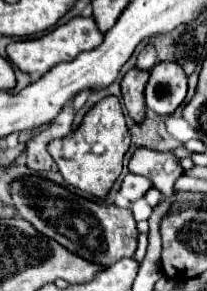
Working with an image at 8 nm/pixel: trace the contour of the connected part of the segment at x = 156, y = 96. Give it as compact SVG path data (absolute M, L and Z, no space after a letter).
M159 61L151 69L147 87L145 87L145 103L157 115L173 113L187 95L187 75L181 65L175 61Z

